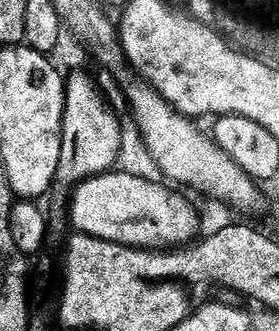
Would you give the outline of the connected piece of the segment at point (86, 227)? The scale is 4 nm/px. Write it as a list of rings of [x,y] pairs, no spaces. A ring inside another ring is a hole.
[[[121,172],[88,178],[72,193],[70,218],[77,233],[104,242],[119,242],[135,248],[174,248],[186,238],[190,206],[178,194],[169,194],[165,185],[148,183]]]

